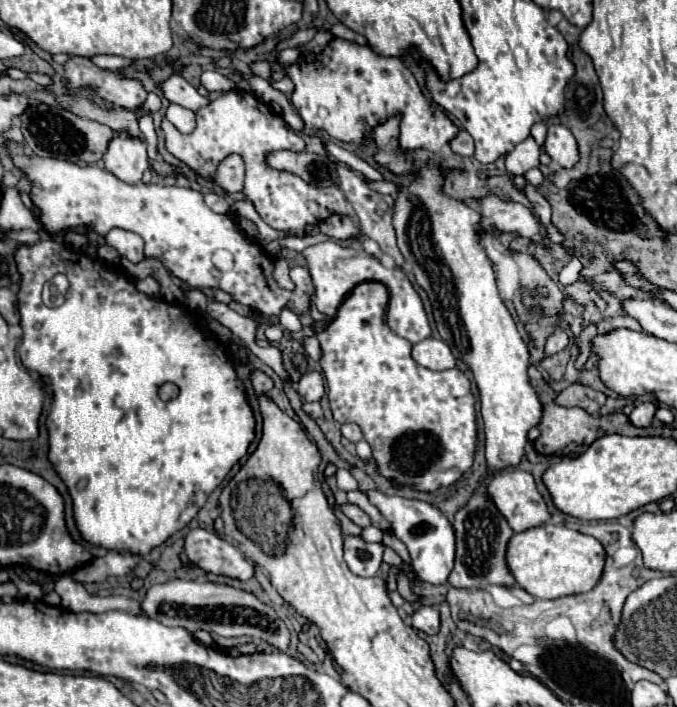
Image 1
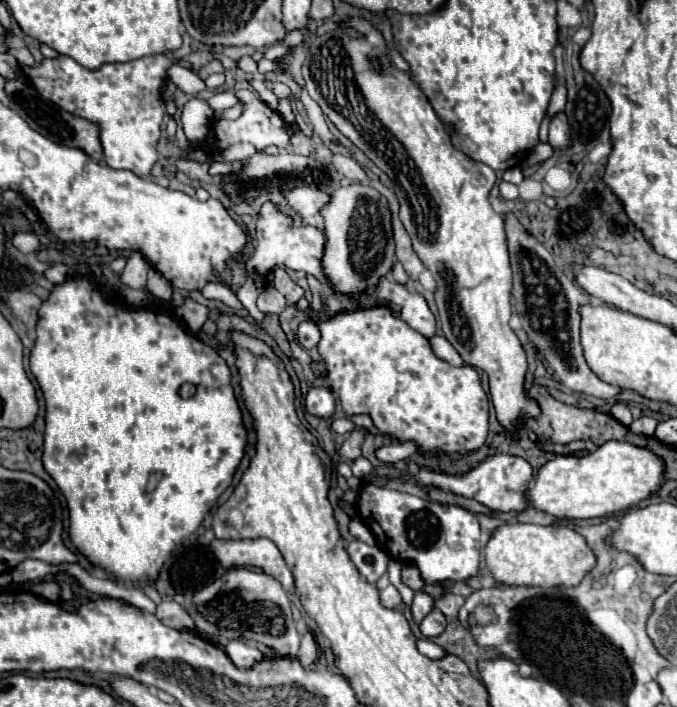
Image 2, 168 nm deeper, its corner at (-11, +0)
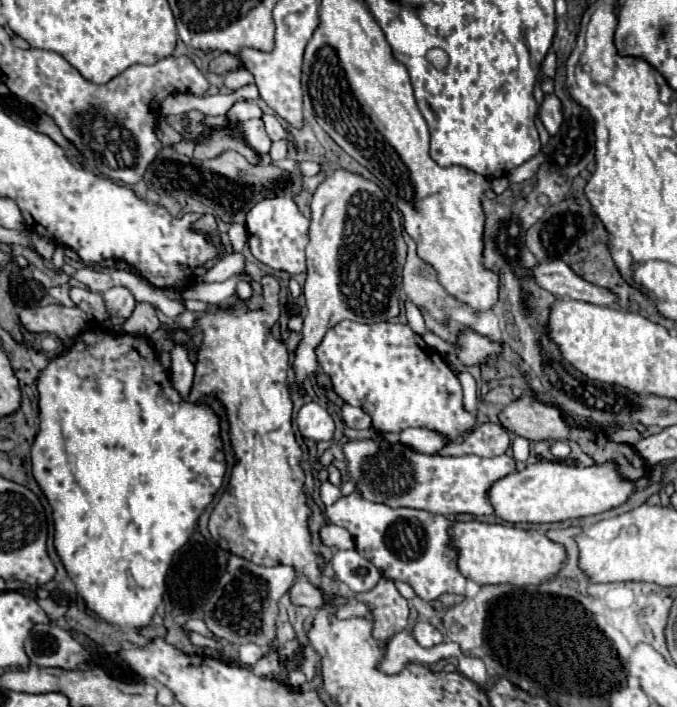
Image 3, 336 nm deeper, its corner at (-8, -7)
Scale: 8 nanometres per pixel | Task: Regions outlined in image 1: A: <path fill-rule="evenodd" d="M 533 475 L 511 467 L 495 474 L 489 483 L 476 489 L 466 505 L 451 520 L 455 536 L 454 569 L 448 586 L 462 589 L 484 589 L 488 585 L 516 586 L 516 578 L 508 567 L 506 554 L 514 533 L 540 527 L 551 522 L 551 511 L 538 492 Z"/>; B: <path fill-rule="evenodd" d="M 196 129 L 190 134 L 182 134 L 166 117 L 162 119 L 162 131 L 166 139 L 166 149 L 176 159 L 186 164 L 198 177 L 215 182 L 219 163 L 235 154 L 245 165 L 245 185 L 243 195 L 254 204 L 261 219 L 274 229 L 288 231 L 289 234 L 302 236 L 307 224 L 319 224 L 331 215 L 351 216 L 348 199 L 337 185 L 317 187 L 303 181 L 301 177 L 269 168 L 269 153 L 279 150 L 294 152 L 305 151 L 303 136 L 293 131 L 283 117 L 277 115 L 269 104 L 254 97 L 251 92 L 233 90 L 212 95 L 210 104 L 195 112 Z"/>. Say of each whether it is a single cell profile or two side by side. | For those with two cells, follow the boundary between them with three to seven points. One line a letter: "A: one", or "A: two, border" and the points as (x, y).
A: two, border (486, 485), (489, 498), (515, 532)
B: one

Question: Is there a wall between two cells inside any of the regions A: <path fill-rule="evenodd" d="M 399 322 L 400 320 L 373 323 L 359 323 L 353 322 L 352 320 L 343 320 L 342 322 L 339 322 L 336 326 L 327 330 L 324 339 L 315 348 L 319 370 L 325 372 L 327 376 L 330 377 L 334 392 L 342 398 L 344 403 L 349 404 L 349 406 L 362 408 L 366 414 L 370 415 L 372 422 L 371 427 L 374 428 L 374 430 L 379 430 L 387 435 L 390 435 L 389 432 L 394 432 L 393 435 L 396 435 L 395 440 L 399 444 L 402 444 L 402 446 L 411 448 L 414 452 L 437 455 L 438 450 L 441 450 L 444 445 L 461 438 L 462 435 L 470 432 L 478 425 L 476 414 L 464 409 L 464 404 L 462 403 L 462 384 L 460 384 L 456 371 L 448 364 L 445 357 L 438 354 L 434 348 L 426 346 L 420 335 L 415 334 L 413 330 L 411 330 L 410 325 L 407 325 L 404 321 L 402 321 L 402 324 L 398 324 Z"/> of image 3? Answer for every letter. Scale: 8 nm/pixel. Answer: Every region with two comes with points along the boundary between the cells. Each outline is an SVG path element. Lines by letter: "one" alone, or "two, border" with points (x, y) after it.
A: two, border (395, 434), (405, 427), (425, 427), (437, 431), (447, 442)

